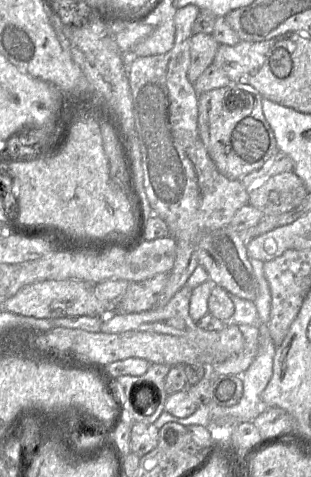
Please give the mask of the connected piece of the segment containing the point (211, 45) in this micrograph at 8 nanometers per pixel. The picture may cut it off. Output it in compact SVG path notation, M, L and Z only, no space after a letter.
M193 34L191 37L191 61L188 79L194 84L200 75L213 63L219 43L212 34Z

